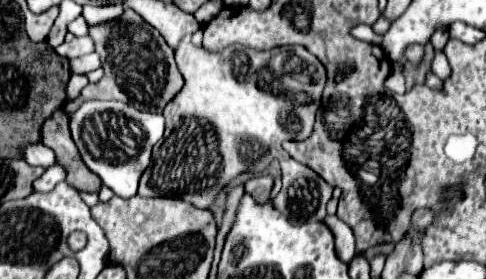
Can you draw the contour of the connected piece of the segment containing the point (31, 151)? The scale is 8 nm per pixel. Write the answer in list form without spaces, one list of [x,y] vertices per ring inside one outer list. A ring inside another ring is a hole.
[[[36,142],[36,144],[28,144],[24,146],[24,152],[22,152],[22,158],[32,164],[32,166],[52,166],[56,160],[54,160],[54,154],[48,146],[44,146],[42,142]]]

